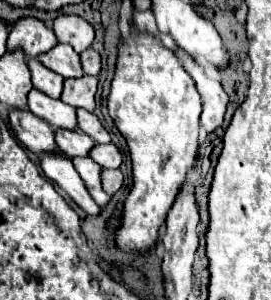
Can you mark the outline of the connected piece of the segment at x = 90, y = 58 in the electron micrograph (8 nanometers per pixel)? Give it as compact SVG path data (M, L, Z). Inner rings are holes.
M89 47L89 49L85 49L81 53L81 65L83 65L83 71L87 75L99 75L99 71L101 71L101 55L93 47Z

